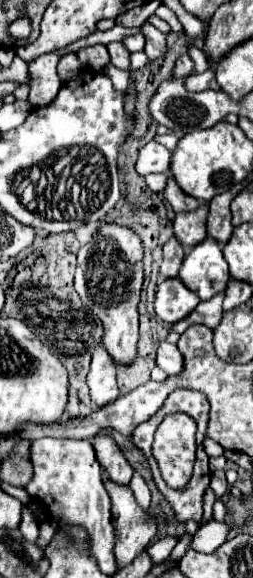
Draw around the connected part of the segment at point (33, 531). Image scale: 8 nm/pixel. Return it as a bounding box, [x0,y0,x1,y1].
[20,508,38,542]

